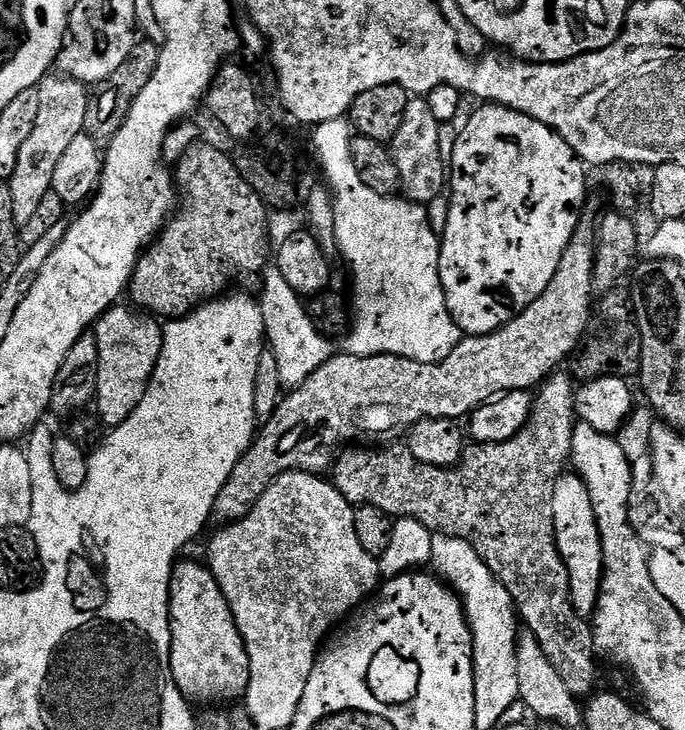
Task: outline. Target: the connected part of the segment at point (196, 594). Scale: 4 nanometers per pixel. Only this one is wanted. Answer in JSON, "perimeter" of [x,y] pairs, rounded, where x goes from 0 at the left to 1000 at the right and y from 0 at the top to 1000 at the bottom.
{"perimeter":[[[264,766],[251,781],[247,803],[247,860],[251,870],[248,885],[248,912],[254,934],[276,962],[308,966],[311,962],[345,962],[362,947],[365,934],[365,901],[356,884],[353,868],[342,852],[333,822],[318,803],[312,786],[296,771]]]}

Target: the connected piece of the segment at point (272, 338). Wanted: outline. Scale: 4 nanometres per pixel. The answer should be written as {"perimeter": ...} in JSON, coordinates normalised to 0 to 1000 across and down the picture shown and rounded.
{"perimeter":[[[387,366],[384,378],[385,396],[377,404],[377,415],[385,437],[385,458],[394,473],[394,488],[397,482],[403,492],[403,510],[416,526],[416,533],[425,534],[447,523],[447,518],[453,518],[464,501],[470,501],[488,486],[486,467],[461,451],[460,441],[450,434],[445,412],[432,404],[423,386],[412,381],[407,367]]]}

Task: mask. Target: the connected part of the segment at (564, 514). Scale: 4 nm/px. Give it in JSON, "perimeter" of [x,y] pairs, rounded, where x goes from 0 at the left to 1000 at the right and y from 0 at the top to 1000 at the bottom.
{"perimeter":[[[844,651],[819,652],[812,673],[813,745],[829,778],[835,825],[848,840],[858,841],[869,834],[876,818],[876,793],[882,790],[882,737],[873,723],[860,671]]]}

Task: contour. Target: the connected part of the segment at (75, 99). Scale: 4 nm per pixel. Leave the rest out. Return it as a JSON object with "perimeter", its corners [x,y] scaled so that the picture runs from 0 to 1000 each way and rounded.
{"perimeter":[[[70,107],[57,116],[60,140],[57,141],[55,159],[50,166],[48,177],[44,179],[38,195],[32,197],[26,208],[25,227],[20,230],[15,245],[18,260],[18,292],[25,308],[34,310],[50,299],[55,281],[61,271],[76,260],[76,240],[85,227],[91,211],[102,201],[102,195],[114,189],[123,181],[126,156],[131,147],[130,122],[117,111],[104,107],[93,110],[76,110]]]}

